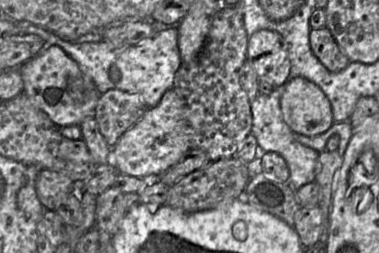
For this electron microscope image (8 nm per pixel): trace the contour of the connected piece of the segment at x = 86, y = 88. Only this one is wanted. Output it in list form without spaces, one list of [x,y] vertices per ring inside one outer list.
[[[45,46],[42,52],[18,68],[23,79],[23,94],[34,101],[58,127],[80,125],[85,118],[94,117],[101,93],[92,79],[86,77],[80,66],[59,46]]]

